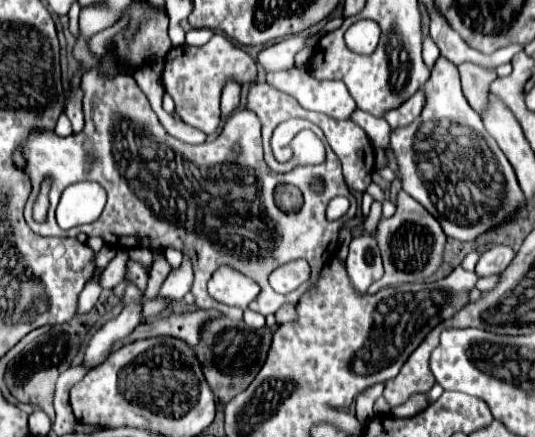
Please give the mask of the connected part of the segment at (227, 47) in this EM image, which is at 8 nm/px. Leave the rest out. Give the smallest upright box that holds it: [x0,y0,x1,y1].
[163,34,257,134]

